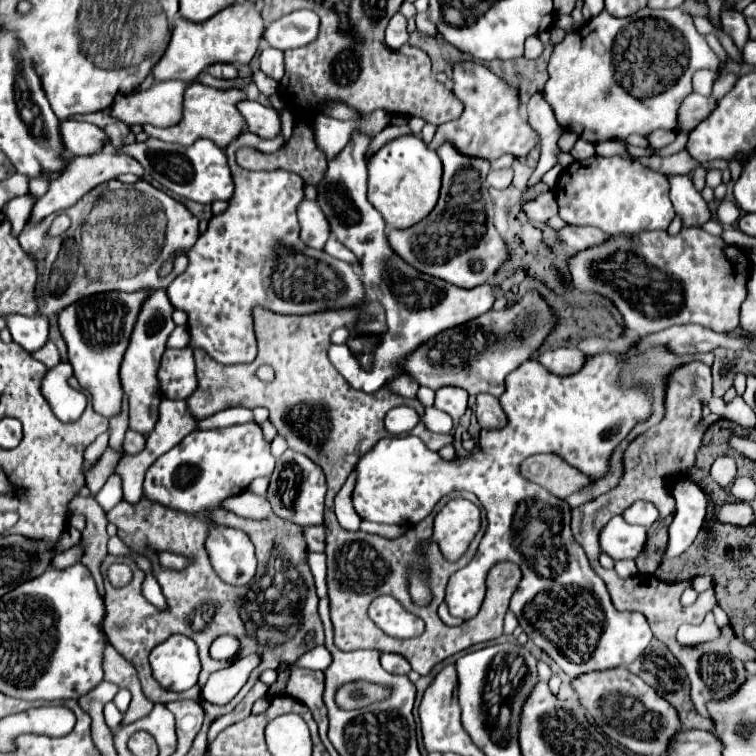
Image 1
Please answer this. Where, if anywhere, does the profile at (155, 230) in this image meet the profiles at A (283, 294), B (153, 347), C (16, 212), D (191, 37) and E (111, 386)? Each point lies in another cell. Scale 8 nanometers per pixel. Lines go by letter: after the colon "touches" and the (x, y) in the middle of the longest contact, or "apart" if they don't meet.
A: touches (187, 263)
B: touches (158, 289)
C: touches (22, 229)
D: apart
E: touches (102, 292)

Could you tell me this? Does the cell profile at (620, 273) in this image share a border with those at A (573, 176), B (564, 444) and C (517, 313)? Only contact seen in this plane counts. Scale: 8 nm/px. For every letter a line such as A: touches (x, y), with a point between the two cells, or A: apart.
A: touches (639, 232)
B: touches (686, 324)
C: apart

